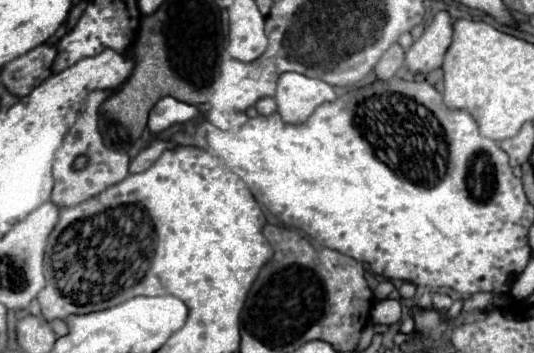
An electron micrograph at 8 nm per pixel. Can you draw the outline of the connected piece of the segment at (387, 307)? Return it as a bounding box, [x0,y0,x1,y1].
[370,298,402,324]

